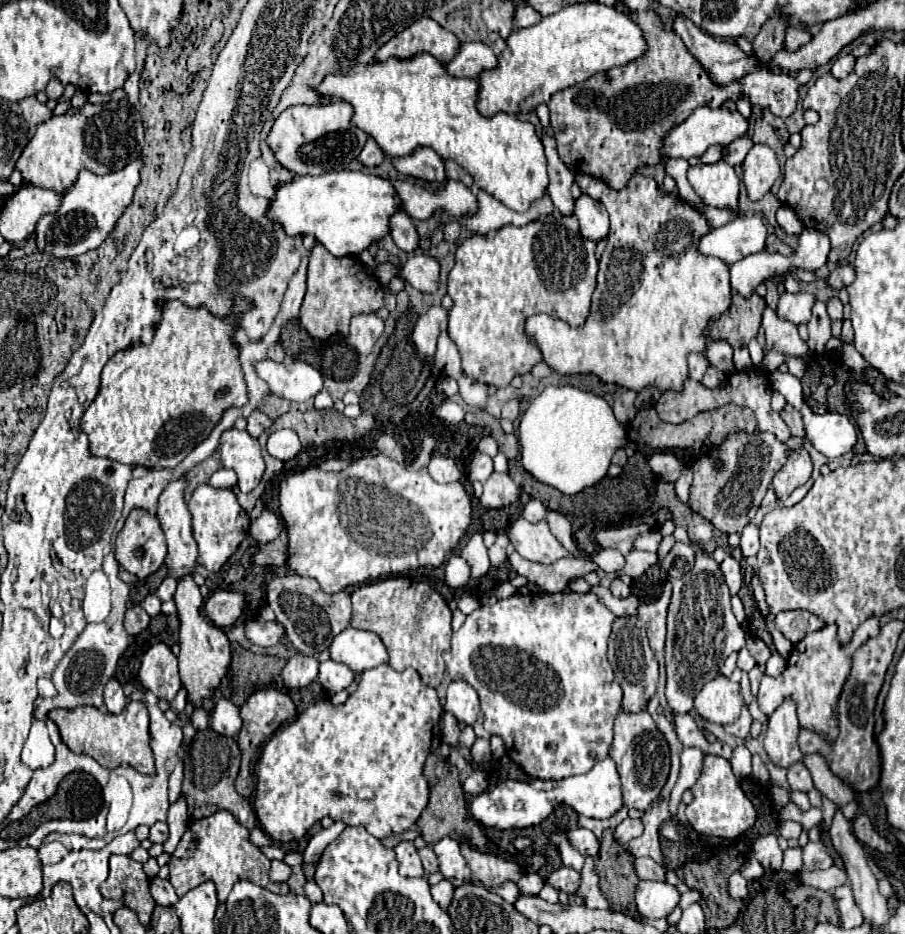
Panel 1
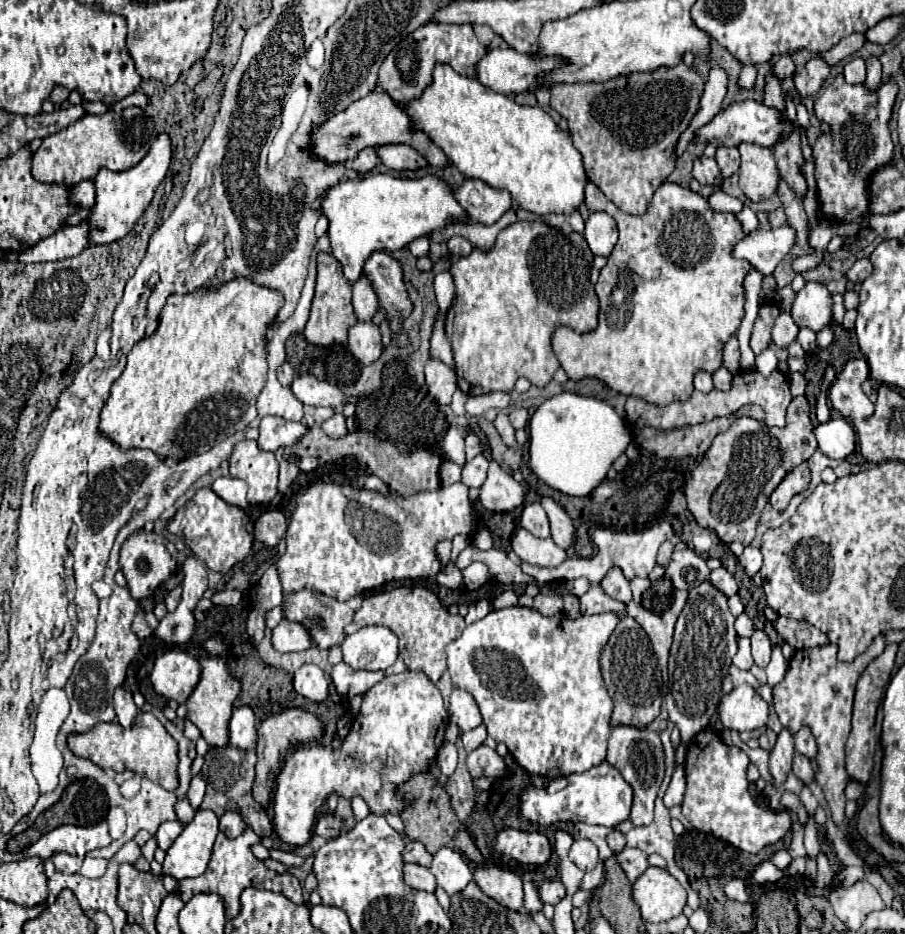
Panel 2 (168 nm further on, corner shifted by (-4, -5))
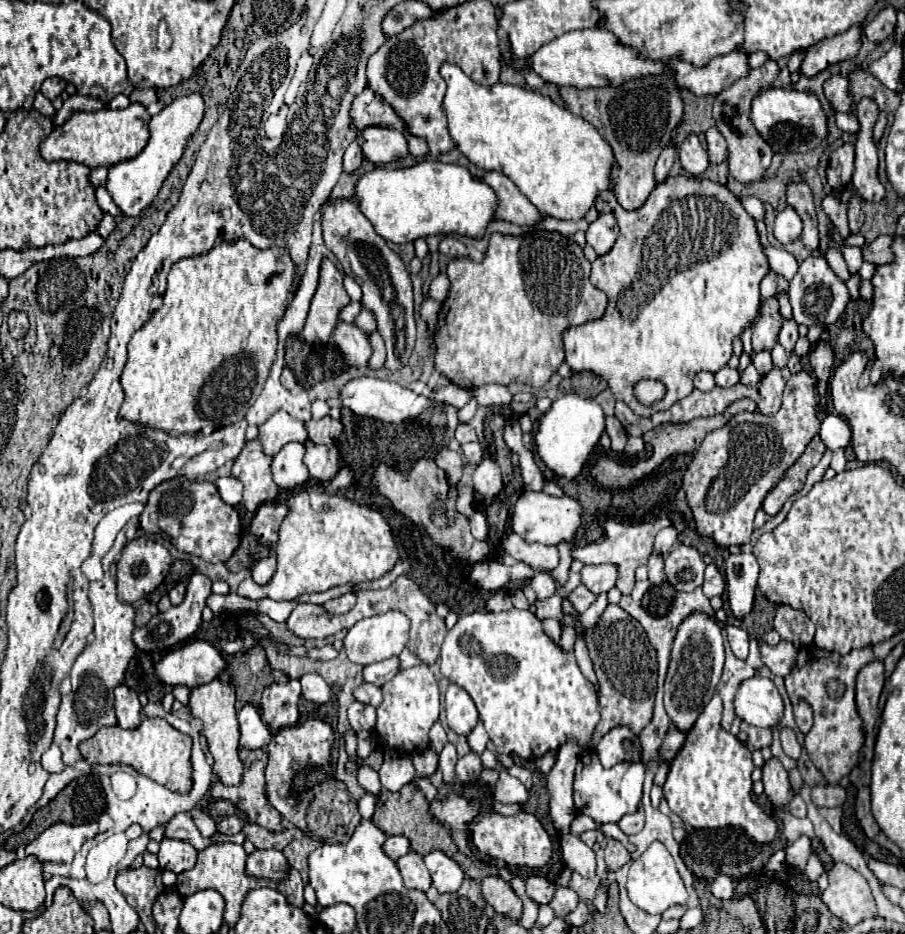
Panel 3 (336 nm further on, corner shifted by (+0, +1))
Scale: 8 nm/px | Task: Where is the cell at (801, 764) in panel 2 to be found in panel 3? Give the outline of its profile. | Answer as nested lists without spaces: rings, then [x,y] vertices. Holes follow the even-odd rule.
[[[779,728],[779,738],[781,738],[781,746],[783,746],[785,754],[791,756],[793,760],[797,760],[801,754],[801,746],[797,742],[795,732],[791,728]]]

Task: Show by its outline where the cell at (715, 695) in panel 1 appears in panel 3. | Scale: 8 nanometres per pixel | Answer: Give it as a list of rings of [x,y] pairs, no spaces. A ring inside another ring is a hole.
[[[753,676],[745,680],[735,696],[737,716],[753,726],[777,726],[783,716],[783,698],[769,678]]]

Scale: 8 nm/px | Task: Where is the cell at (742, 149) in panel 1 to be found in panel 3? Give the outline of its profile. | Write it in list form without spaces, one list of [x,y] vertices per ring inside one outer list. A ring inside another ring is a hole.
[[[709,128],[705,132],[705,140],[707,140],[707,154],[709,154],[709,160],[713,164],[719,164],[719,162],[725,162],[727,160],[727,142],[723,140],[721,132],[717,128]]]

